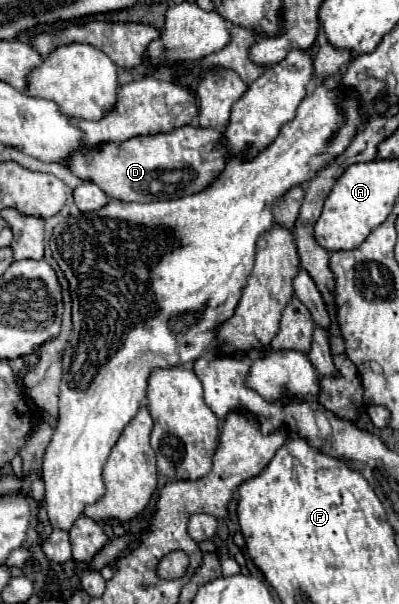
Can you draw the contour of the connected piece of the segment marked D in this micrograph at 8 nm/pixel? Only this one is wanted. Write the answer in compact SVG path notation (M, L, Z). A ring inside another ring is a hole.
M186 125L170 133L132 137L120 145L106 143L98 149L84 151L84 155L76 155L76 159L66 165L74 171L74 175L86 181L94 181L110 199L138 203L158 201L160 197L176 199L200 193L218 179L228 161L228 149L222 139L224 133L218 129ZM210 141L216 145L216 153L212 151L212 159L202 155L204 145L208 145Z

